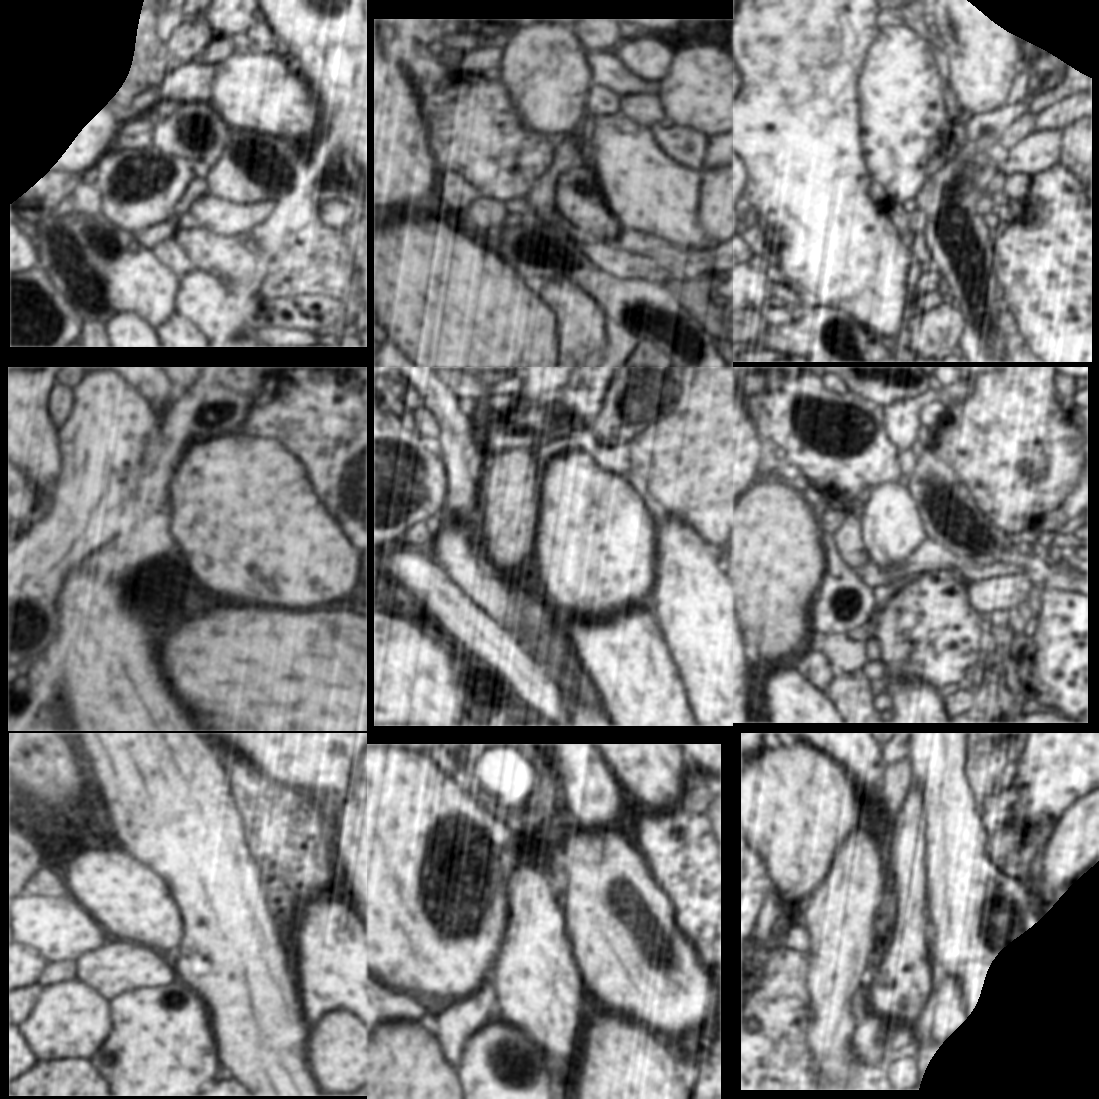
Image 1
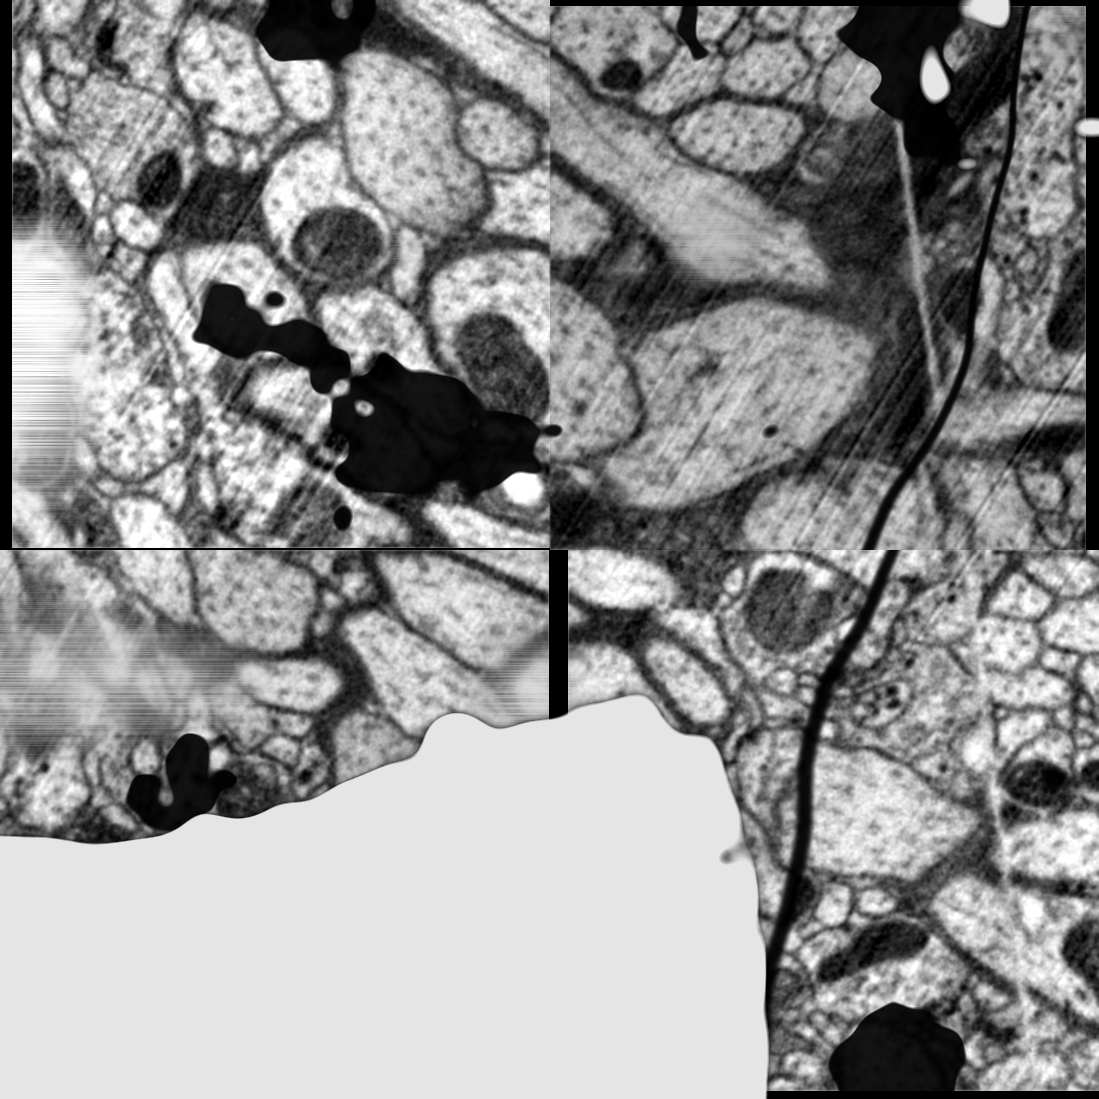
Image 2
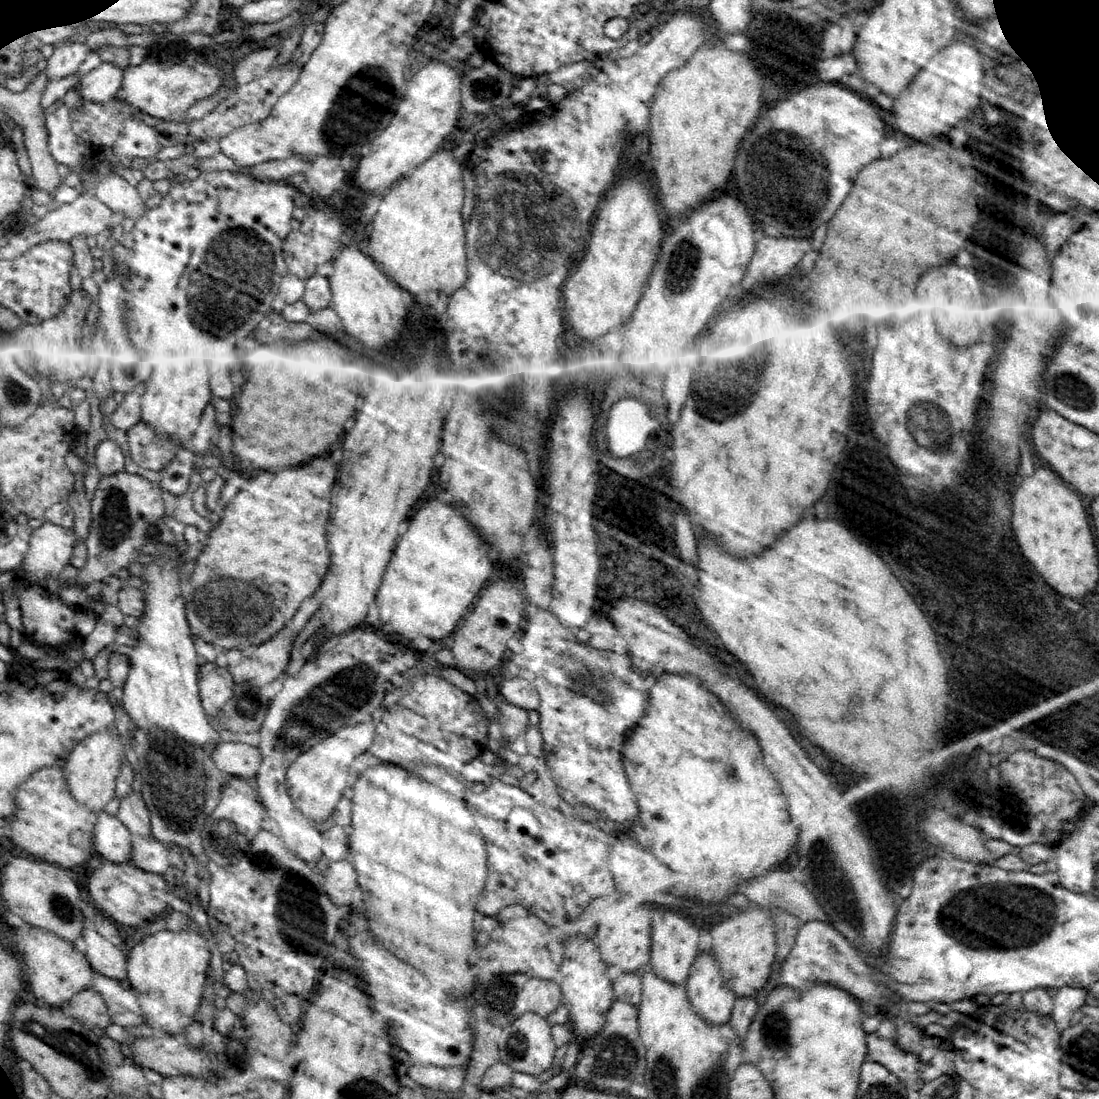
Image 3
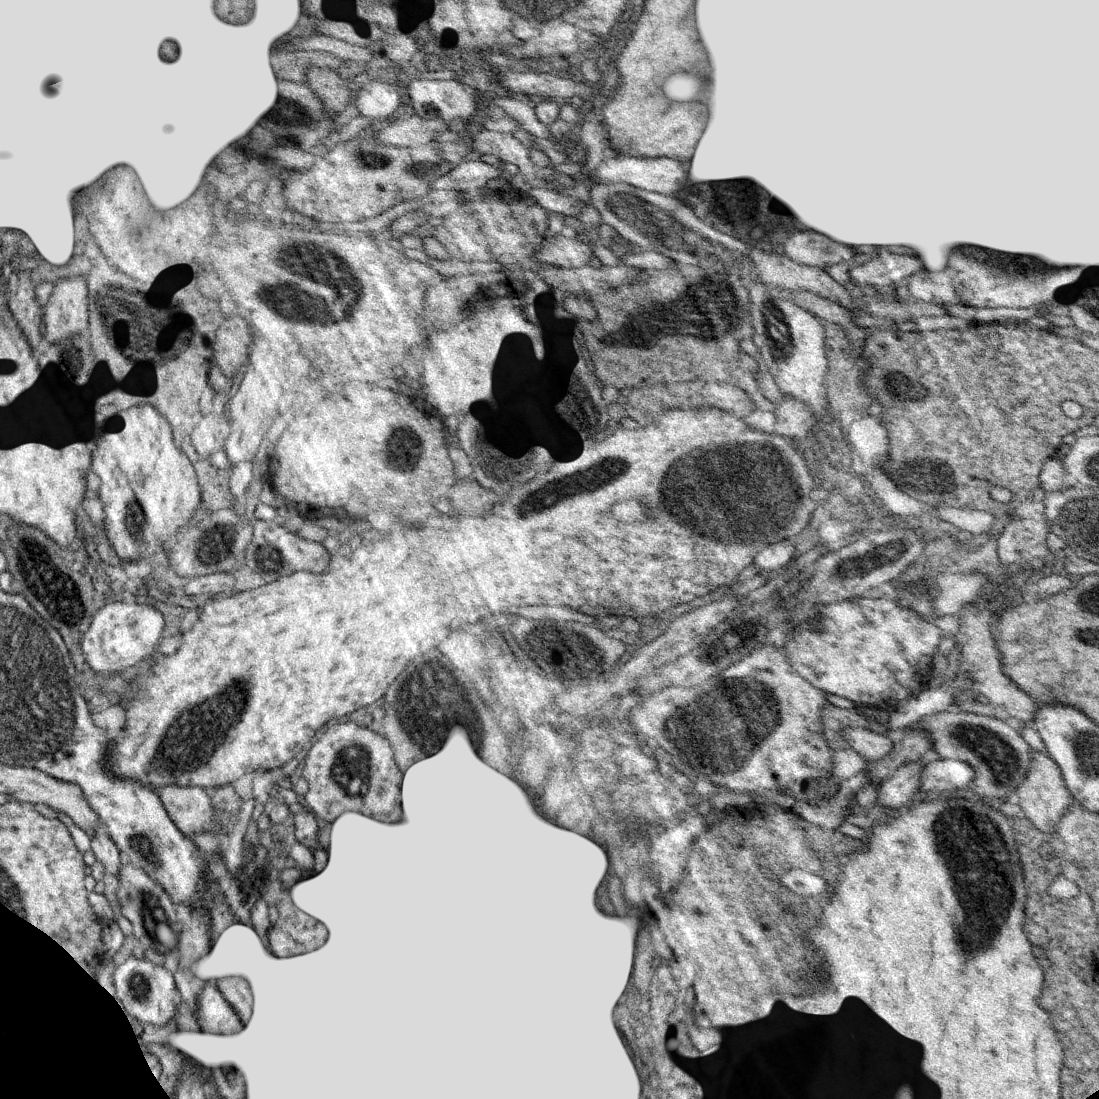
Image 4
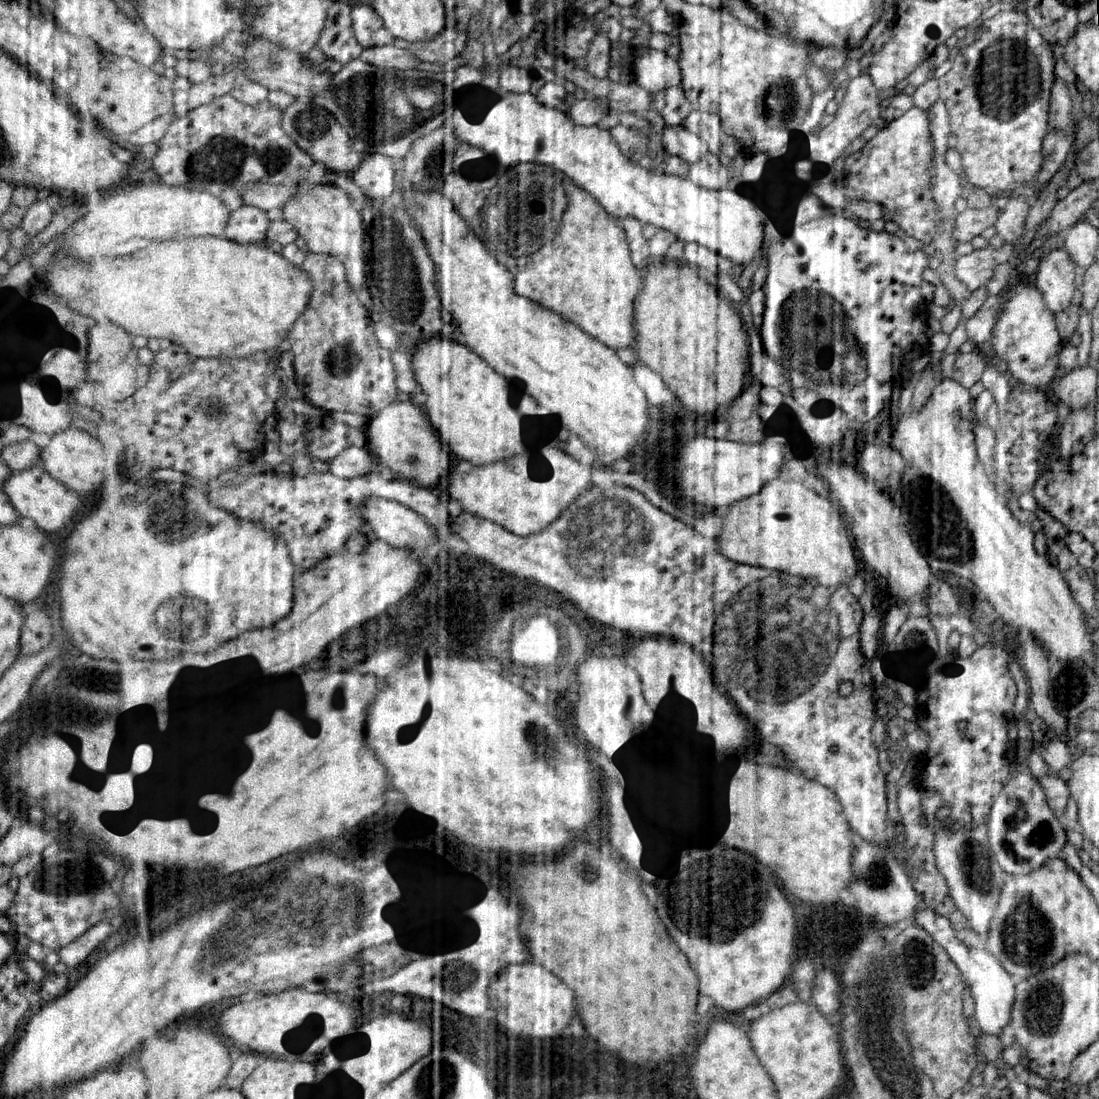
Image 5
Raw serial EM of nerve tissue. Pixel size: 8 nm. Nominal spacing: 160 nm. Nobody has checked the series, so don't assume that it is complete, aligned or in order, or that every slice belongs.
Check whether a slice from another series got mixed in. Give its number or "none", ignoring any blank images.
4

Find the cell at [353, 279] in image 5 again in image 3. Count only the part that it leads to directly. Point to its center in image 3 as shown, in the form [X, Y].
[316, 778]

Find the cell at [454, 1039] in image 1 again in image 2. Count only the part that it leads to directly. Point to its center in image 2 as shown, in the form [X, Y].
[404, 273]

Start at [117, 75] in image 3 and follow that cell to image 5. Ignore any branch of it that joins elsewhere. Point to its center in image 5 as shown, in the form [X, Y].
[1055, 280]

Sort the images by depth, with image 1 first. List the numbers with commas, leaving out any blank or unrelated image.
1, 2, 3, 5

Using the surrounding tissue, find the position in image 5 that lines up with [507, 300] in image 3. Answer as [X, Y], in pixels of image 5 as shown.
[712, 598]

